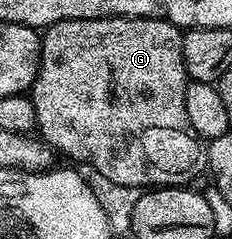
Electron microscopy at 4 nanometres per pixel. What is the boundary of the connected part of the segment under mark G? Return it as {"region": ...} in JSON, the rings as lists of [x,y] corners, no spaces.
{"region":[[[92,17],[91,19],[67,19],[56,21],[41,33],[41,66],[37,68],[37,78],[33,80],[31,96],[37,116],[36,132],[50,149],[90,165],[101,177],[106,177],[113,185],[130,185],[140,190],[142,187],[185,187],[200,169],[203,169],[203,141],[198,137],[191,119],[187,119],[185,102],[185,64],[183,63],[182,30],[159,17]]]}

